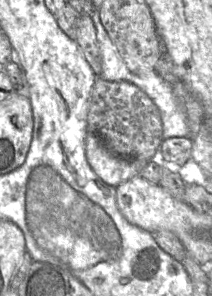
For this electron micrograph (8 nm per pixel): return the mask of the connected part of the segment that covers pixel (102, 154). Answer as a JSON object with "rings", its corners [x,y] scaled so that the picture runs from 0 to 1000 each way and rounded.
{"rings":[[[420,446],[406,459],[406,541],[476,608],[538,635],[656,595],[665,574],[703,547],[552,527],[486,486],[458,456]]]}

